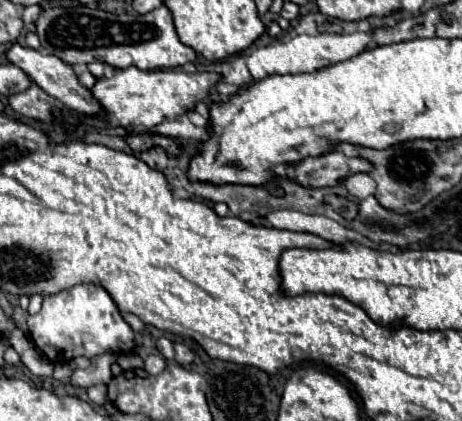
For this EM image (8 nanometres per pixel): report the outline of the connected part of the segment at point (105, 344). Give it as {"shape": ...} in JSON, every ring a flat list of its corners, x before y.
{"shape":[[77,284,55,296,43,296,43,308,27,318,27,332,39,352,53,364,77,356,95,358,105,352,129,354,135,350,135,332,123,320,115,300,99,284]]}

